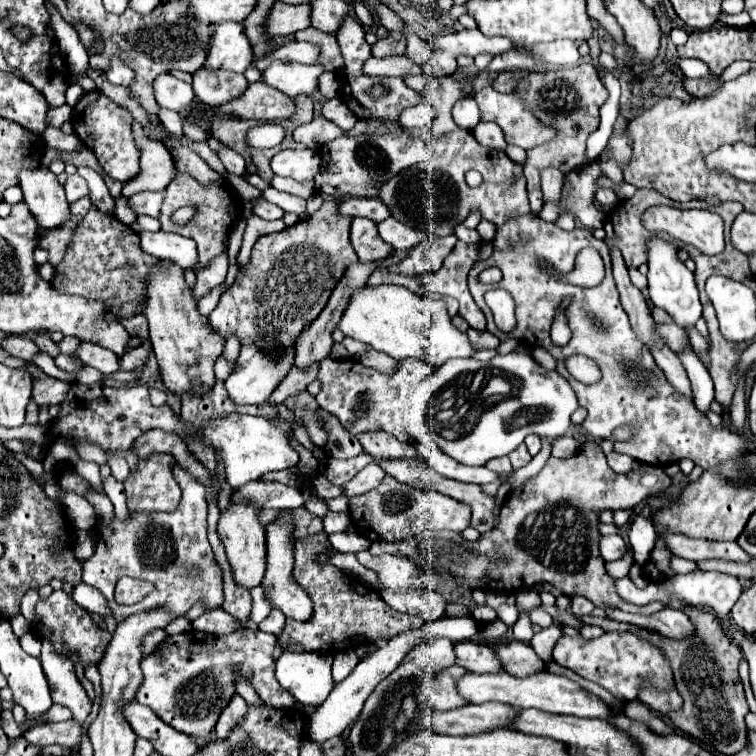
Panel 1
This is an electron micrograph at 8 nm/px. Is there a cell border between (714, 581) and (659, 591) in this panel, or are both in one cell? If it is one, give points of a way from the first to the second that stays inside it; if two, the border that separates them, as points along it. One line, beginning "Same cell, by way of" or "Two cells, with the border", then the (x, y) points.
Same cell, by way of (686, 588)

